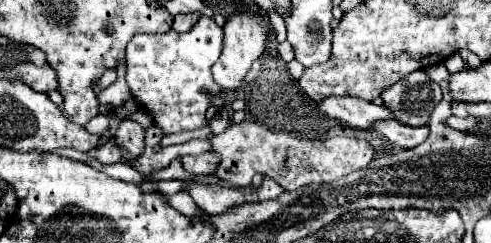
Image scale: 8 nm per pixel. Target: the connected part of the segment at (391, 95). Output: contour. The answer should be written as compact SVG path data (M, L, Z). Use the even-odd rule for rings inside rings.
M419 69L387 87L381 97L385 105L391 105L391 109L399 113L399 123L425 125L435 105L441 101L441 87L429 79L425 69Z

